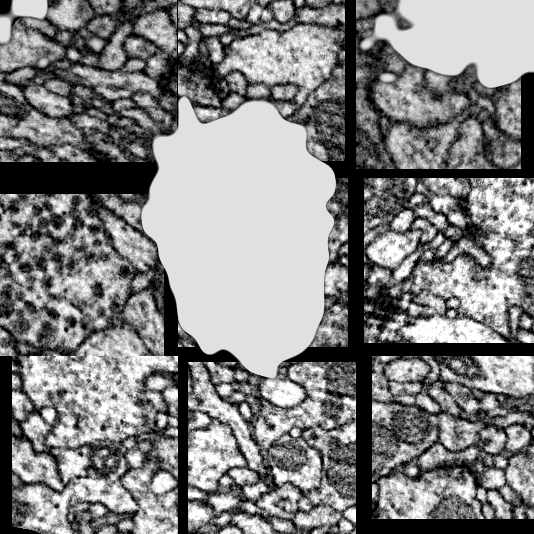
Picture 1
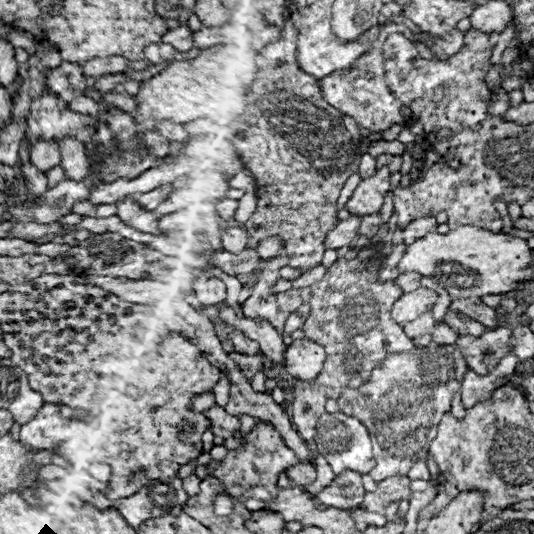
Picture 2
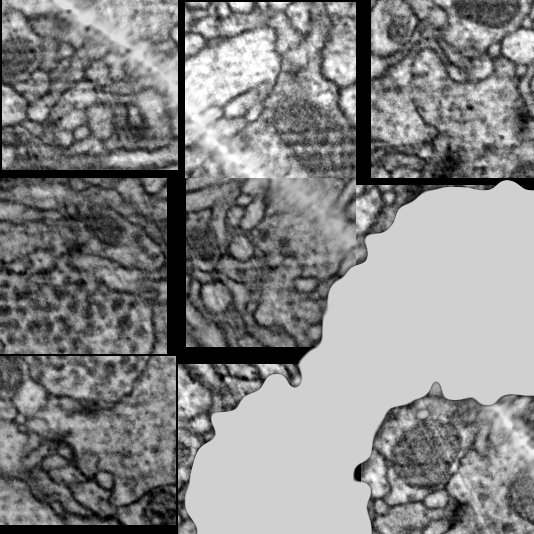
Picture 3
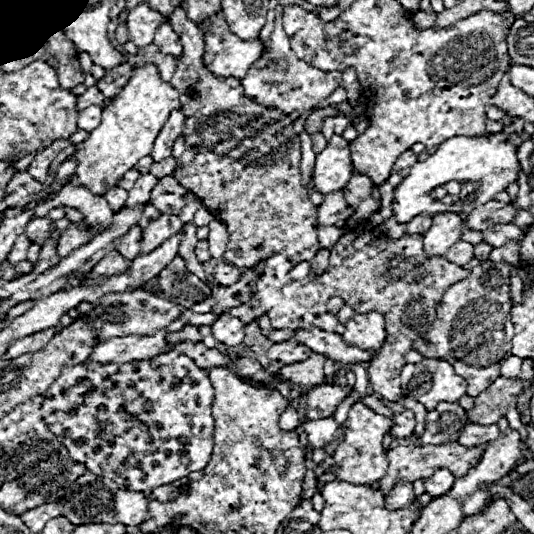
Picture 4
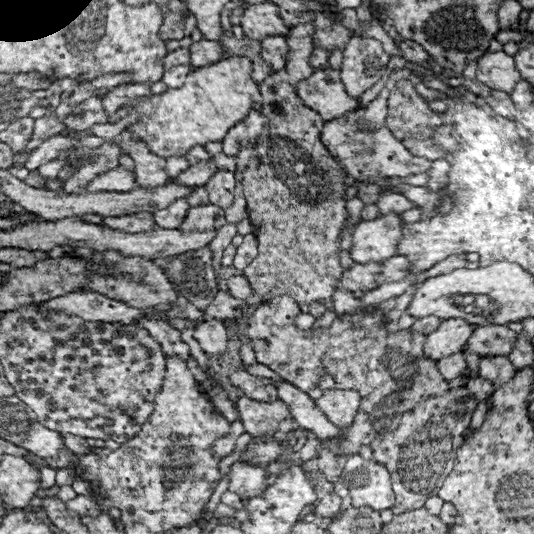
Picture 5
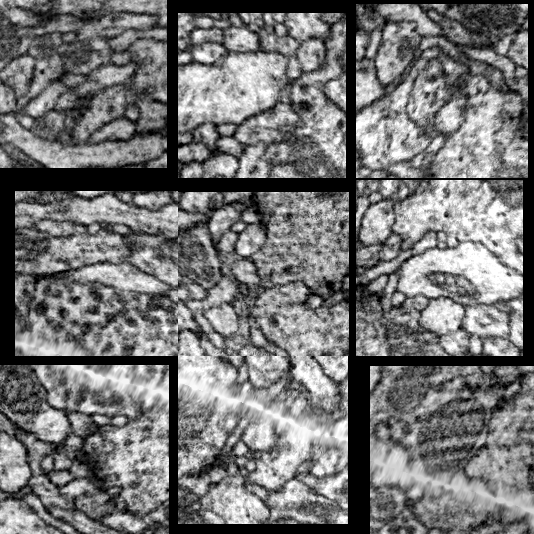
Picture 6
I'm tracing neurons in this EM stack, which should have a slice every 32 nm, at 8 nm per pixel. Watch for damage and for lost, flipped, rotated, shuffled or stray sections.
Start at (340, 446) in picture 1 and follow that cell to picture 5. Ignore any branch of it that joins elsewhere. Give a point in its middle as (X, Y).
(421, 453)

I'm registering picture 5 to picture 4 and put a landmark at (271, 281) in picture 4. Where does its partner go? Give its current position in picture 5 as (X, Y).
(272, 316)

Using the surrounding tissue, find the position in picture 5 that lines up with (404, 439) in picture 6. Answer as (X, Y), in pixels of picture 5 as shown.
(387, 463)

